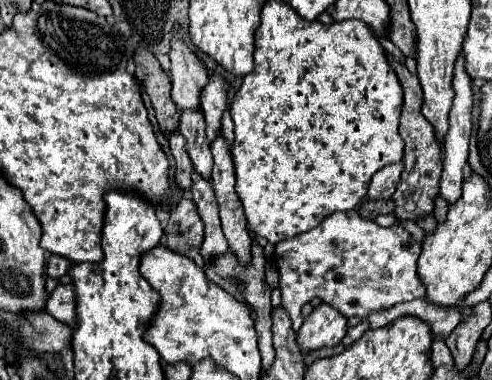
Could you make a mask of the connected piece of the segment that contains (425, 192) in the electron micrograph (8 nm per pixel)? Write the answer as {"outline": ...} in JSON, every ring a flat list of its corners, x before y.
{"outline":[[389,56,389,64,393,66,405,94,405,104,401,112,401,126,399,134,405,140,405,158,403,158,403,172,401,180,397,184,397,190,393,194,393,200,397,204,395,216,403,220,417,220,423,214,433,212,433,200,439,194,439,182,441,182,441,170,443,170,443,154,441,154,441,142,435,136,433,124,421,114,423,106,423,94,421,94,421,84,415,74,411,74,403,64,395,62]]}

